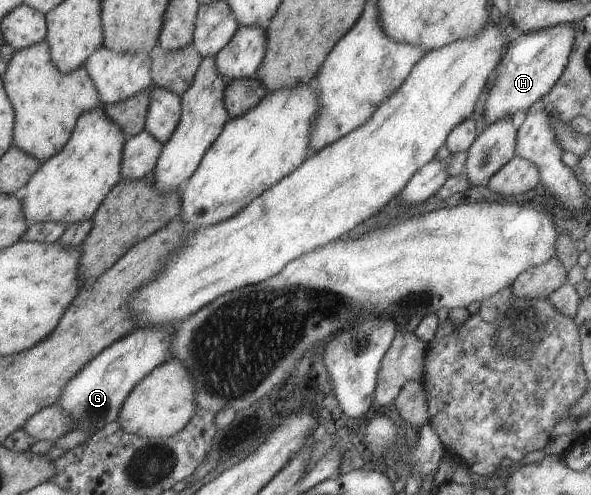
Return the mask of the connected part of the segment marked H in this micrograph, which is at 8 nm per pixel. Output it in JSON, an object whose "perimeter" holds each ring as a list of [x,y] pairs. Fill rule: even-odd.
{"perimeter":[[[574,23],[558,24],[549,28],[527,33],[516,33],[497,69],[497,78],[485,103],[485,121],[494,123],[505,115],[513,116],[515,111],[527,112],[539,105],[543,95],[556,85],[575,42]]]}

